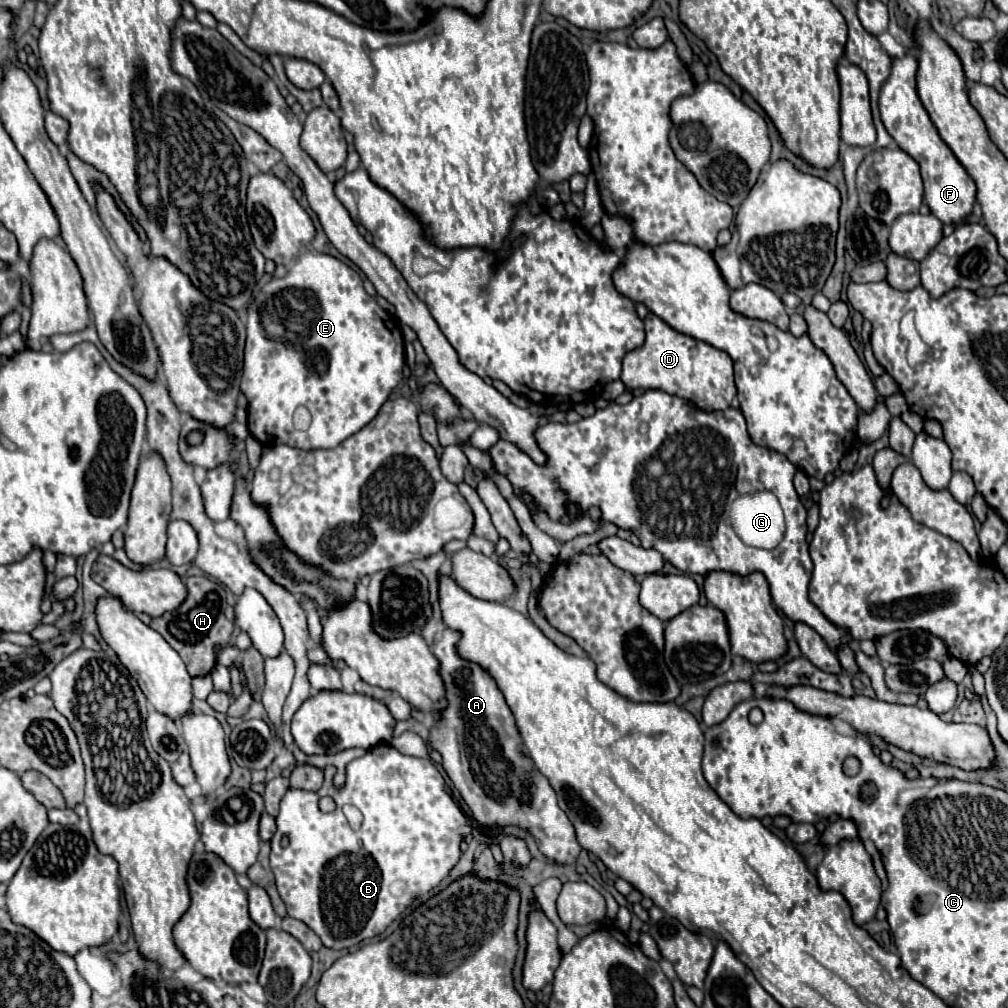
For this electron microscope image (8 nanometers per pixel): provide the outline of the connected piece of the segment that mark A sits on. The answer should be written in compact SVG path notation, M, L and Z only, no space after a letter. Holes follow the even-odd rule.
M447 628L433 648L445 684L447 706L429 730L429 746L443 756L447 776L483 830L495 826L523 828L535 838L539 852L545 858L559 864L575 864L581 846L571 820L559 808L557 794L549 780L541 776L529 754L523 750L515 718L493 678L477 664L459 658L455 652L457 640L459 632ZM521 780L529 780L529 784L533 784L533 800L529 800L529 804L521 804L521 800L517 800L517 796L521 796Z

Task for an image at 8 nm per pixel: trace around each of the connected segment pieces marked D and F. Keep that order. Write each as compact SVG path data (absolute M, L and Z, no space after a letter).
M651 312L645 318L645 334L645 344L623 358L621 380L629 390L657 388L697 404L697 408L703 412L719 412L731 408L731 402L737 398L737 386L733 360L727 352L673 330Z
M913 56L893 60L891 76L883 84L881 96L879 96L881 120L887 132L897 142L897 146L905 150L921 166L921 176L925 184L925 202L931 208L931 214L937 216L943 224L957 226L965 222L967 216L973 214L977 188L975 188L975 182L969 178L969 174L965 172L965 168L961 166L961 162L953 156L951 148L941 140L927 110L923 108L917 96L915 72L917 72L917 60Z

